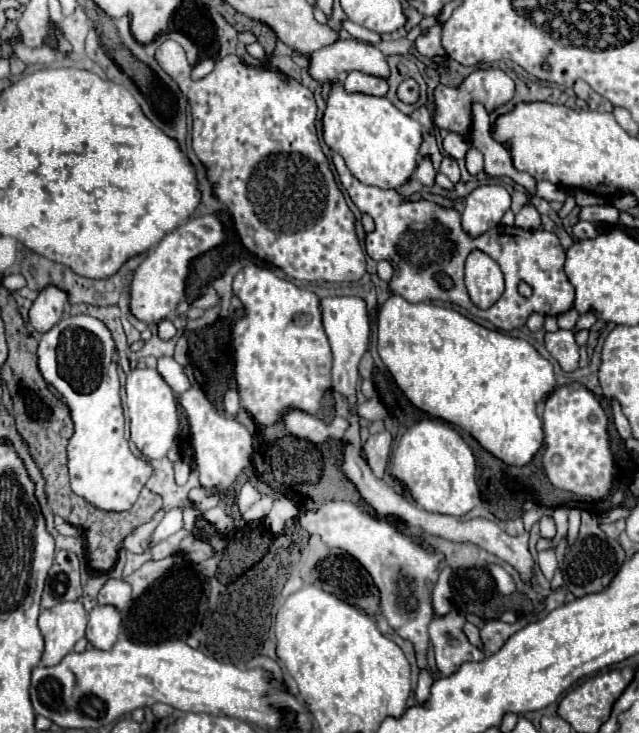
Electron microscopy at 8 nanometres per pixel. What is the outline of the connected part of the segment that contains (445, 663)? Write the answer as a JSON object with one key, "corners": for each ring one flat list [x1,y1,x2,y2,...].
{"corners":[[452,610,442,618,436,616,428,626,428,634,436,654,436,668,442,676,452,674,452,670,456,670,456,666,464,662,478,662,480,658,484,658,484,652,472,646,462,632,464,624,464,614]]}

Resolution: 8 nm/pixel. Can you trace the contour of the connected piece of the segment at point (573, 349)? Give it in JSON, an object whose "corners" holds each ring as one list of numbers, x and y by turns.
{"corners":[[568,330,546,332,544,344,546,344,546,350,560,362,562,370,572,372,578,368,578,344,574,342,572,332]]}

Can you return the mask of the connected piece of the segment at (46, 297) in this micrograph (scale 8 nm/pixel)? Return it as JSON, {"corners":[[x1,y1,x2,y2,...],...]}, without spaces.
{"corners":[[48,286,38,294,28,310,28,326,34,338,40,338,62,318,66,302,68,298,64,298,64,292,56,290,56,286]]}

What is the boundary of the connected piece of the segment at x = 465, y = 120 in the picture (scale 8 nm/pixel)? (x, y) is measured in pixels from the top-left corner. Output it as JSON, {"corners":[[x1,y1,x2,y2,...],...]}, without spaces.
{"corners":[[478,68,472,74,468,74,468,78,464,78,460,82,460,86,452,88,452,86,444,86,438,84,434,88,434,118,432,118,432,126,434,128,442,128,448,132,456,132,460,136,464,136,466,140,472,138,472,104,480,102,486,112,494,112,496,108,500,108,502,104,510,102,514,96,514,80,500,68]]}

